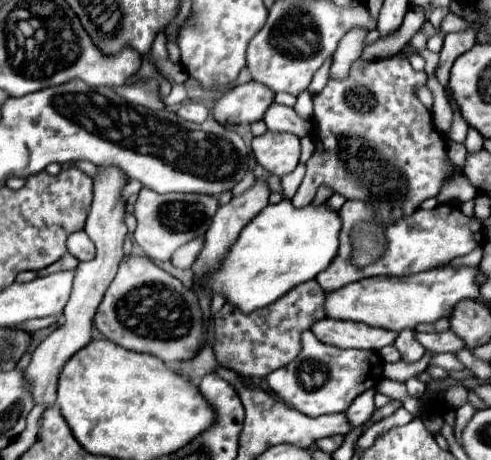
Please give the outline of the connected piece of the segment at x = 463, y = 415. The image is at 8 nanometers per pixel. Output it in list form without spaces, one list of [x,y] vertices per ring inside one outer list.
[[[465,404],[465,406],[457,408],[457,418],[455,418],[455,438],[457,438],[457,444],[461,444],[461,428],[465,428],[465,424],[473,418],[473,412],[475,412],[475,408],[471,404]]]

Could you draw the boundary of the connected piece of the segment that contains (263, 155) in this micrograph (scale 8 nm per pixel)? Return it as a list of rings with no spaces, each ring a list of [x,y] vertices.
[[[265,132],[263,136],[253,138],[253,156],[257,162],[271,174],[285,176],[295,170],[301,156],[299,138],[295,134],[283,132]]]

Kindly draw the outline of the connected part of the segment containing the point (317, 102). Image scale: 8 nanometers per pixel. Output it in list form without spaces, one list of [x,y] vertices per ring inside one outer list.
[[[401,54],[375,60],[367,66],[359,66],[359,60],[353,64],[345,80],[329,80],[321,94],[313,98],[313,142],[315,152],[307,162],[307,174],[297,194],[293,196],[293,206],[305,208],[311,204],[319,186],[331,188],[335,194],[345,196],[347,200],[361,200],[377,212],[373,224],[361,224],[363,228],[375,230],[375,234],[385,236],[385,224],[401,220],[413,214],[423,200],[437,196],[447,168],[447,152],[441,136],[431,128],[431,112],[417,98],[415,88],[427,82],[425,72],[411,68],[409,60]]]

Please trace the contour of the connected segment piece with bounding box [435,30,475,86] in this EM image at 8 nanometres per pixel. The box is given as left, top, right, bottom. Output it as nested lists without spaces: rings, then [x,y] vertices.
[[[465,30],[465,32],[455,32],[455,34],[447,34],[445,36],[445,44],[443,50],[439,54],[439,64],[435,70],[437,80],[447,86],[449,80],[449,70],[453,66],[453,62],[465,54],[467,50],[471,50],[475,46],[475,32],[473,30]]]

